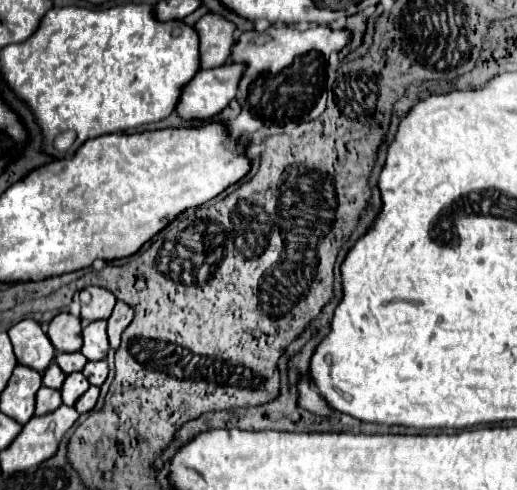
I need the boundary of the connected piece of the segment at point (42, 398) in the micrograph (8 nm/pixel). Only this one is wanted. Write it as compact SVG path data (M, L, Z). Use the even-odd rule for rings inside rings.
M42 386L36 394L36 414L48 414L54 412L58 406L62 404L62 396L60 390L50 390L46 386Z

